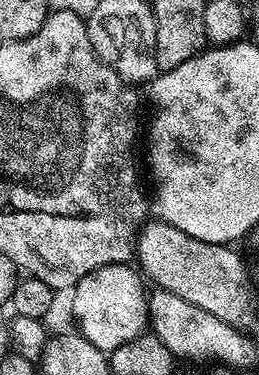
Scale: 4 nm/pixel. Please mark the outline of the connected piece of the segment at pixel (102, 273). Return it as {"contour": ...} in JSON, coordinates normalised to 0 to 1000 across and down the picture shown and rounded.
{"contour":[[[490,704],[375,715],[344,725],[344,736],[317,741],[282,765],[282,781],[270,787],[274,837],[305,867],[293,869],[301,888],[317,891],[328,907],[344,907],[344,917],[375,917],[375,928],[405,939],[467,928],[467,917],[498,917],[575,869],[575,784],[564,771],[552,776],[556,744],[517,717],[506,723],[506,715]]]}

